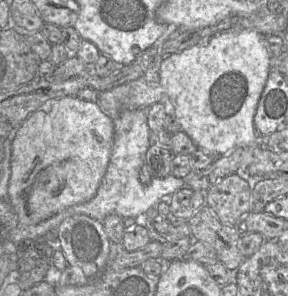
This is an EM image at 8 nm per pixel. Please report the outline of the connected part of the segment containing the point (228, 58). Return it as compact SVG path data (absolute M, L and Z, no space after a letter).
M242 20L240 24L218 31L204 45L170 54L159 67L160 83L165 97L173 103L177 123L198 148L216 157L262 143L255 131L254 116L271 69L271 58L266 37L255 29L243 27L243 23Z

